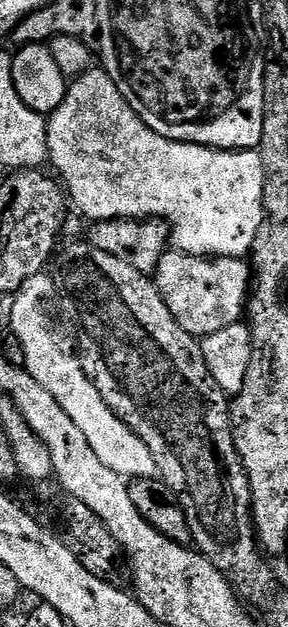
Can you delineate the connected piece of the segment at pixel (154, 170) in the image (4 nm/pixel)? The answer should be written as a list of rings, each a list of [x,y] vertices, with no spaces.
[[[87,70],[83,72],[82,75],[78,76],[77,79],[75,79],[73,83],[67,87],[64,102],[58,109],[56,109],[55,112],[49,113],[48,123],[46,126],[46,133],[48,134],[48,150],[50,151],[49,163],[52,165],[52,168],[54,164],[55,170],[53,169],[53,171],[60,177],[61,183],[64,185],[69,199],[72,201],[73,207],[75,204],[75,206],[78,207],[88,219],[90,219],[90,222],[97,222],[100,220],[125,220],[127,218],[157,218],[165,222],[170,229],[170,244],[172,245],[173,251],[182,252],[185,256],[204,256],[207,258],[242,258],[242,255],[244,255],[243,257],[245,257],[247,253],[251,251],[253,240],[259,232],[263,231],[264,228],[263,200],[265,198],[265,172],[264,168],[261,166],[261,154],[259,154],[256,150],[223,150],[221,148],[207,148],[204,144],[186,144],[183,140],[169,140],[168,138],[164,138],[160,134],[156,134],[153,130],[151,130],[150,127],[147,126],[147,124],[145,124],[145,122],[142,121],[138,115],[136,115],[136,113],[134,113],[134,108],[131,106],[129,100],[124,99],[124,97],[120,94],[120,90],[116,86],[116,82],[112,79],[112,77],[110,77],[109,74],[106,73],[106,71],[94,71],[95,70]]]

